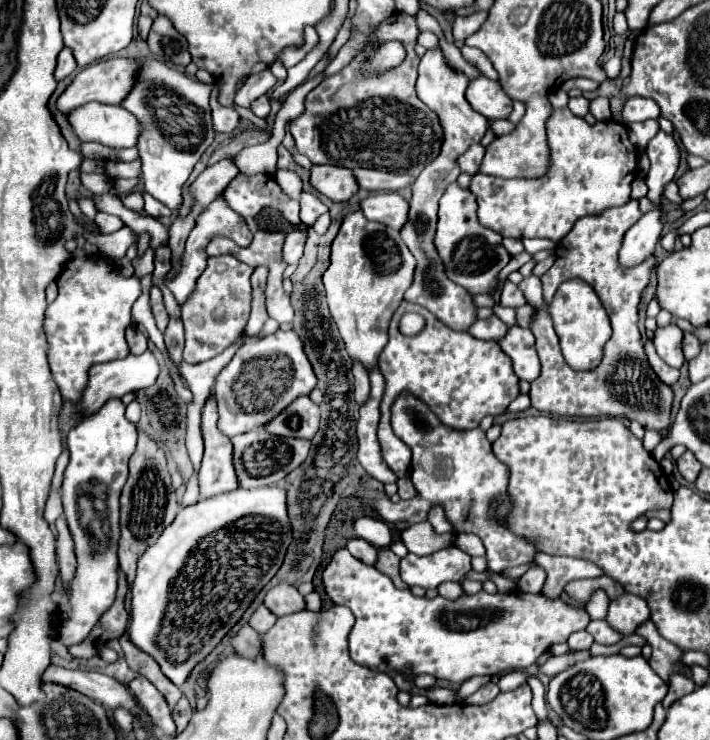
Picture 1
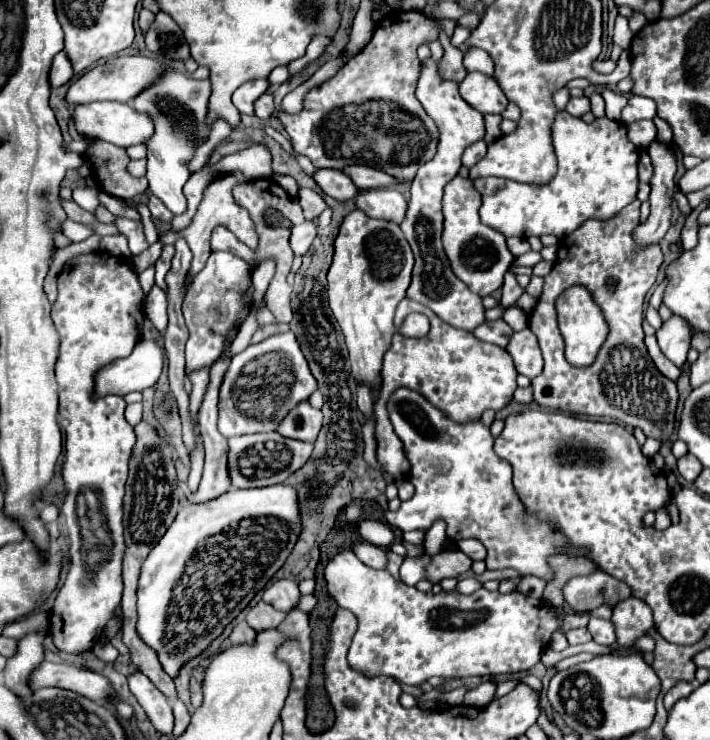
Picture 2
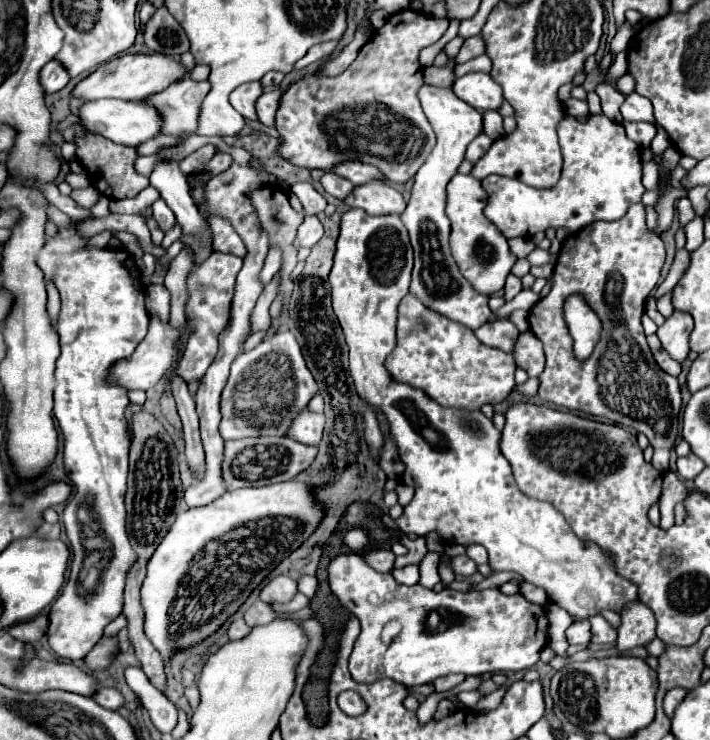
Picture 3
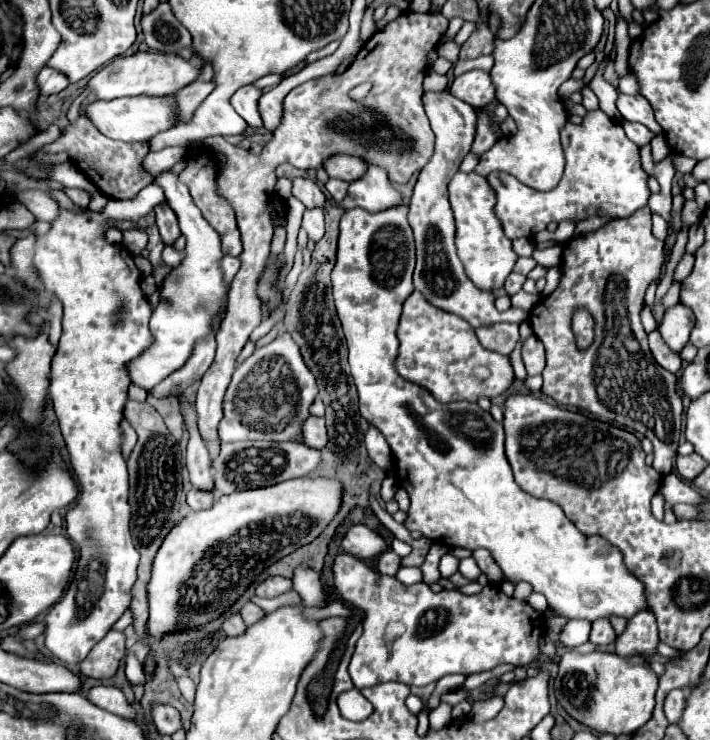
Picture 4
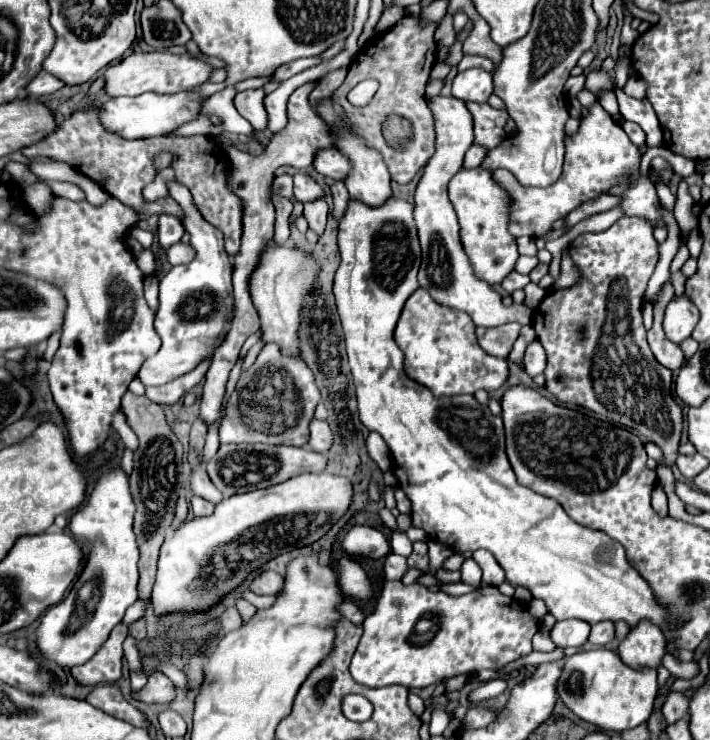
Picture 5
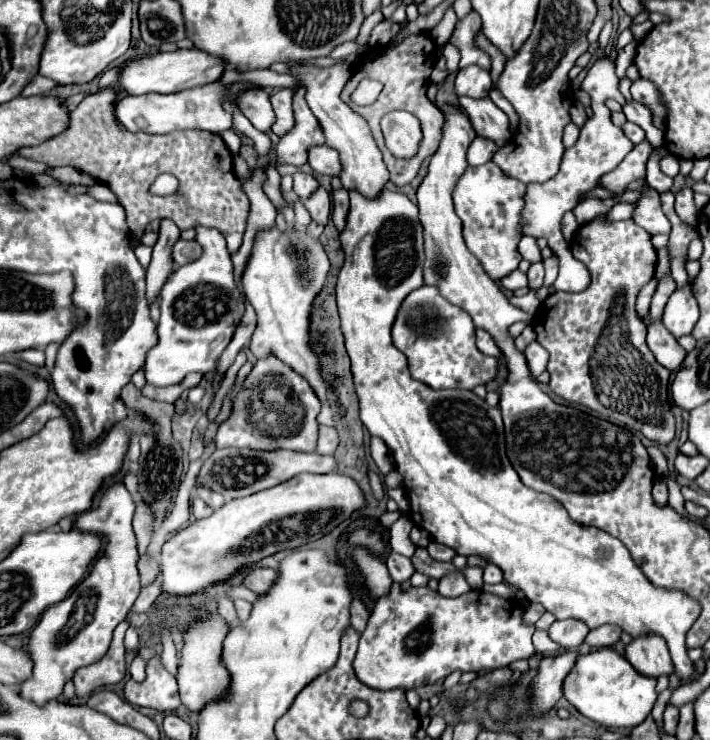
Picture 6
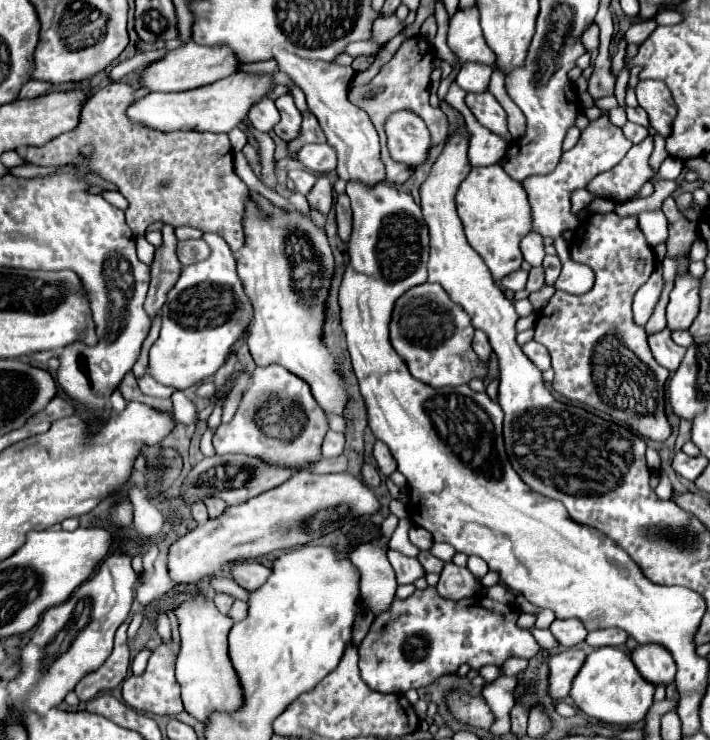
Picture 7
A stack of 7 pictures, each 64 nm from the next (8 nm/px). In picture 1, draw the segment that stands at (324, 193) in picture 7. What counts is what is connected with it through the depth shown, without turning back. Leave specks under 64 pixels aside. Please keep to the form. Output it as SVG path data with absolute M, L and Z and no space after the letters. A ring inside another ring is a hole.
M290 232L284 240L284 248L282 248L282 260L290 266L290 264L298 264L302 252L304 252L304 242L306 236L302 232Z

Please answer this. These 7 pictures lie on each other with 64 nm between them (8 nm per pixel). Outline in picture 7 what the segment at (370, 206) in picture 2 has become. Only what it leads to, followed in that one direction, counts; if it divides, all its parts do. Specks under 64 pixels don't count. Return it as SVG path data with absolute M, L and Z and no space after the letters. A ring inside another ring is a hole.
M276 52L274 54L278 68L288 74L306 94L306 102L310 112L318 118L328 144L338 152L338 178L344 182L358 180L364 186L374 186L378 182L386 180L386 170L380 160L380 144L378 144L378 134L370 122L370 118L356 108L354 104L348 102L348 86L354 78L352 66L338 66L332 62L318 62L318 60L304 60L298 58L296 54L290 52Z

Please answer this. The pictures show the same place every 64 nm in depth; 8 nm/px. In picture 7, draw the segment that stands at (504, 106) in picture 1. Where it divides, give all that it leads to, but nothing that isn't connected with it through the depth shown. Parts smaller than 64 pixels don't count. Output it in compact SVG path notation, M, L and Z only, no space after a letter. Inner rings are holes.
M466 62L456 76L456 84L466 92L482 94L482 90L488 90L490 74L492 74L492 66L484 66L478 62Z

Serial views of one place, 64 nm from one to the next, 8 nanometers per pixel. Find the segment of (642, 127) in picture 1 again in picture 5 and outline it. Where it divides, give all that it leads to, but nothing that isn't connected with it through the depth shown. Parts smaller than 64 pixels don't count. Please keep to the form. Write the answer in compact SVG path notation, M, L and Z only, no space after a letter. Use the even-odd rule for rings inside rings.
M622 122L622 128L624 132L628 134L628 138L636 144L636 146L644 146L646 142L646 132L640 128L640 126L634 126L634 122Z

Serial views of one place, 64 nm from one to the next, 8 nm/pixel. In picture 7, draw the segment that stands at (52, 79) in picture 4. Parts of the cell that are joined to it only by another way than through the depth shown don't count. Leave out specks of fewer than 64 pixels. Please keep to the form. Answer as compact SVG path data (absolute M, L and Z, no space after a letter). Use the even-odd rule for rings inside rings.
M30 80L28 84L22 86L18 98L36 98L36 96L42 96L50 90L52 86L48 82L38 82L38 80Z

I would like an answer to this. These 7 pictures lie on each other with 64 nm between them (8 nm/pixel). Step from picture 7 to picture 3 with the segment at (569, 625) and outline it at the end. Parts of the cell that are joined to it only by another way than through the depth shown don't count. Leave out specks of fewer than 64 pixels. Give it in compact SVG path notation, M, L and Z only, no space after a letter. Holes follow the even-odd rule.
M576 620L572 626L566 630L568 644L588 644L592 634L590 634L590 622L588 620Z

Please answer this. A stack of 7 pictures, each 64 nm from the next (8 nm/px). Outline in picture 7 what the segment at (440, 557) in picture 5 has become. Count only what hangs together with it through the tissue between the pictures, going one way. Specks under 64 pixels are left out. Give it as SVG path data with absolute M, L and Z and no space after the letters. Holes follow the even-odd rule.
M432 544L430 554L434 554L436 558L440 558L440 560L444 560L444 562L450 562L452 556L456 554L456 550L454 550L450 544Z

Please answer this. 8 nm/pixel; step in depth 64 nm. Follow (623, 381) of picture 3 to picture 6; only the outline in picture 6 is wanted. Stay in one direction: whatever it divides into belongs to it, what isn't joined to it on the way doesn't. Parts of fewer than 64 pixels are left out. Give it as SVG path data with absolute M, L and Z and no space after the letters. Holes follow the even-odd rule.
M600 216L576 230L574 238L570 240L570 250L574 258L590 270L590 286L584 292L550 294L540 304L532 322L536 340L550 354L550 390L568 402L576 402L604 414L610 422L616 420L618 426L630 430L632 434L642 434L648 440L664 446L670 444L676 436L676 418L668 398L670 370L658 364L650 352L646 344L646 326L638 318L634 306L638 290L646 286L656 270L656 248L650 234L646 234L646 230L642 230L632 218L604 222L604 216Z

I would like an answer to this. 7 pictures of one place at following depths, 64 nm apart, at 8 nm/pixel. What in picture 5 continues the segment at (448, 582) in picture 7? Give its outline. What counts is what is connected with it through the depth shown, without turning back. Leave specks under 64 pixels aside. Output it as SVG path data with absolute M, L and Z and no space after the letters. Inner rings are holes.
M458 582L458 584L444 584L442 590L446 594L452 594L452 596L460 596L460 594L468 594L468 592L474 592L476 588L474 586L468 586L464 582Z

